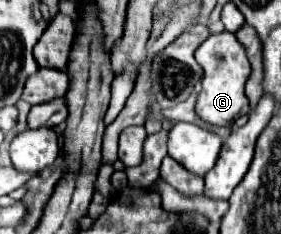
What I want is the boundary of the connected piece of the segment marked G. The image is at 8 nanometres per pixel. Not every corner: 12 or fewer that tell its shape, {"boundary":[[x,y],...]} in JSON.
{"boundary":[[229,31],[195,51],[203,89],[195,113],[217,127],[249,113],[251,73]]}

